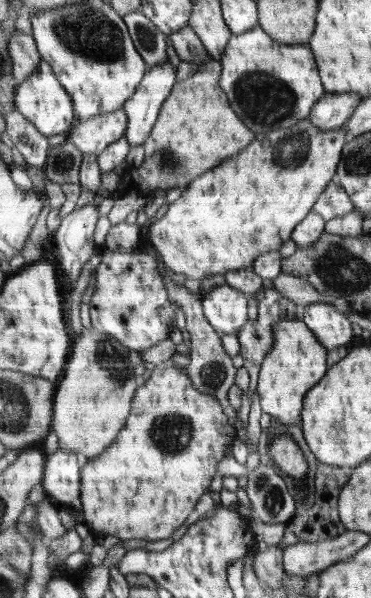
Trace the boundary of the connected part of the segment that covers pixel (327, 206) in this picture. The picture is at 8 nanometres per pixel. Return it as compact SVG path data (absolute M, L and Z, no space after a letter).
M333 180L320 193L318 200L312 205L310 213L321 216L322 221L326 223L334 218L341 218L353 210L352 201L346 191Z

